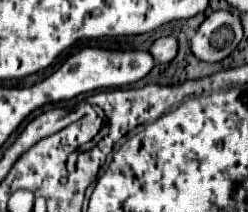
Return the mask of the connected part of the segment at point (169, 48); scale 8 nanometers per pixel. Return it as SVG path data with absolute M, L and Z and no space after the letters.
M164 36L158 38L152 46L150 46L150 54L158 60L158 62L170 62L178 52L178 40L174 36Z

